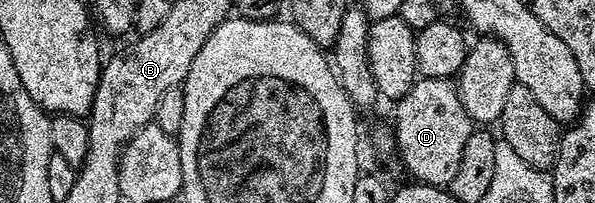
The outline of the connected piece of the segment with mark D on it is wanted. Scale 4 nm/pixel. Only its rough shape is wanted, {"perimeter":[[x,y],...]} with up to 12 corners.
{"perimeter":[[419,77],[398,98],[397,157],[450,186],[473,128],[458,84]]}

